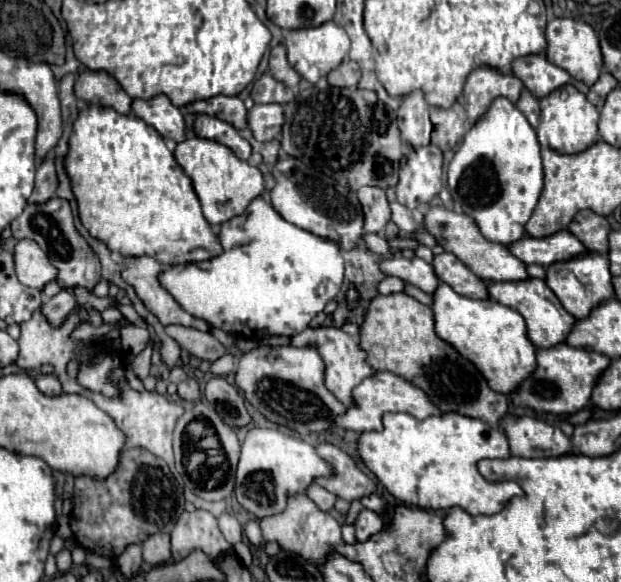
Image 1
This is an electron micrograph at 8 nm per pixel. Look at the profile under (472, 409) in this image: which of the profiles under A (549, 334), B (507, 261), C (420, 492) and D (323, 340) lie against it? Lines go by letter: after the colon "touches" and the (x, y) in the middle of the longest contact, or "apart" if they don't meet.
A: apart
B: apart
C: touches (473, 418)
D: touches (366, 354)

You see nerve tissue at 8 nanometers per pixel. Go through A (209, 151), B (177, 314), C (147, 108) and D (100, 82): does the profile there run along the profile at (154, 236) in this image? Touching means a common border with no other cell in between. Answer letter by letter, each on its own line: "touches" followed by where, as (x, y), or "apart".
A: touches (194, 189)
B: touches (148, 256)
C: touches (149, 125)
D: touches (109, 107)

